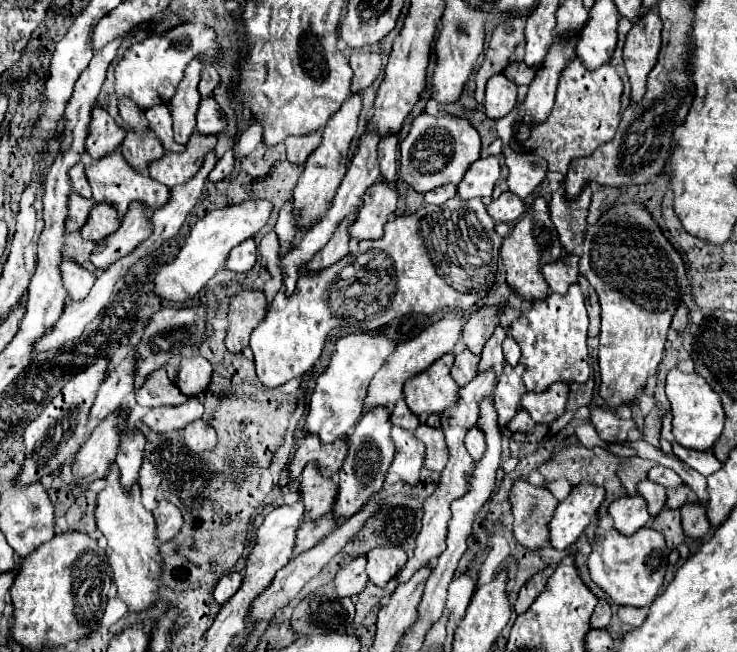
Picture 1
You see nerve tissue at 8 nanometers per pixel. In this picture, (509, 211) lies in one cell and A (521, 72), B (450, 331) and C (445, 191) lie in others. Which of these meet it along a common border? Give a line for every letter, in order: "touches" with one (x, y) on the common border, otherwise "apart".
A: apart
B: apart
C: apart

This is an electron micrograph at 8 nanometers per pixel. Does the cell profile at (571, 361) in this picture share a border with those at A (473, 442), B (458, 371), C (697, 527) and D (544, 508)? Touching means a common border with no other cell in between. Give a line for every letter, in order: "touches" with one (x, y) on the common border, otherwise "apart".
A: apart
B: apart
C: apart
D: apart

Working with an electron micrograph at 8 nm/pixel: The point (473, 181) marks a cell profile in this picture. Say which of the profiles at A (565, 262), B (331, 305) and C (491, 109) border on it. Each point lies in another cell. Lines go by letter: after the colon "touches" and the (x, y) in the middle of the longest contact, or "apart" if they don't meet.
A: apart
B: touches (470, 198)
C: apart

